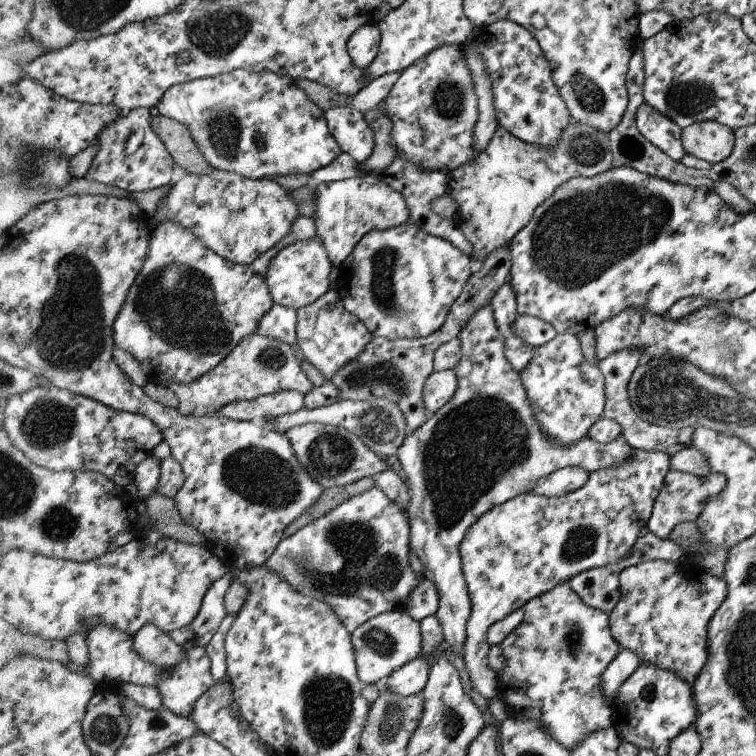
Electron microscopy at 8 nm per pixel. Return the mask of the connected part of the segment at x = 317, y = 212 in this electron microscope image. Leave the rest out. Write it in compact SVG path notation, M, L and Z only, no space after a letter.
M370 176L329 183L322 182L322 184L313 187L313 193L313 221L317 236L322 240L326 252L329 253L329 259L336 267L345 262L354 247L370 231L398 228L398 226L406 224L410 216L400 192L396 192L386 182L370 178Z

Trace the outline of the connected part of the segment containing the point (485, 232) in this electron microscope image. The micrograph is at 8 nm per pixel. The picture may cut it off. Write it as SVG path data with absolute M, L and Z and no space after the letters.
M572 122L562 132L561 142L557 145L556 152L541 145L526 143L499 126L495 130L490 144L478 156L474 156L474 160L470 160L470 164L462 164L447 178L448 193L459 206L456 225L472 246L472 254L469 258L483 260L489 256L490 252L497 251L498 248L504 248L504 246L508 247L518 232L528 226L530 220L533 219L534 211L545 200L548 200L562 183L574 177L600 175L612 167L613 152L609 136L601 129L594 128L593 125Z

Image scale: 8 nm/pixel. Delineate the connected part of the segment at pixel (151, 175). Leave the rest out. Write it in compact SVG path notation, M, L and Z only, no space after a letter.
M142 107L110 124L97 140L101 147L91 164L87 180L112 184L131 193L170 186L177 162L165 140L154 130L153 121L152 110Z

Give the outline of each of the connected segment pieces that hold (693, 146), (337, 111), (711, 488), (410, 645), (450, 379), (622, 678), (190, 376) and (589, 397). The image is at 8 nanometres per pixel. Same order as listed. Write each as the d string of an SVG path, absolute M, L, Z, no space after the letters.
M704 121L686 127L681 135L685 152L711 165L733 154L736 134L716 121Z
M352 105L334 107L325 111L325 119L342 153L348 154L358 163L369 159L376 146L376 137L361 110Z
M670 468L669 474L665 478L665 484L657 496L658 499L653 504L653 514L649 519L647 529L652 534L656 534L658 538L664 539L669 536L677 524L695 522L698 520L698 516L705 511L710 500L714 500L714 496L721 494L727 482L726 477L720 473L712 472L698 476L694 473L678 472L677 469Z
M406 611L382 612L381 615L374 616L373 619L367 620L364 624L354 630L354 648L358 648L357 672L361 675L362 682L367 685L379 684L382 679L388 679L394 671L409 663L411 660L420 656L421 644L421 624L414 620L414 617Z
M453 369L434 371L426 383L425 404L431 417L437 410L449 402L456 394L458 378Z
M621 649L617 658L610 663L603 675L603 687L605 688L606 700L612 708L612 702L618 696L620 686L628 680L628 676L634 674L634 670L641 665L640 658L632 650Z
M168 220L156 229L149 262L142 268L142 274L130 292L129 302L117 320L116 344L138 358L138 362L148 370L150 380L156 384L194 384L194 380L200 380L218 368L242 340L256 333L261 319L274 304L262 273L255 273L251 265L234 263L210 250L193 229Z
M557 333L556 338L537 347L529 366L520 375L542 432L562 446L580 443L605 414L605 374L598 366L586 362L573 333Z

